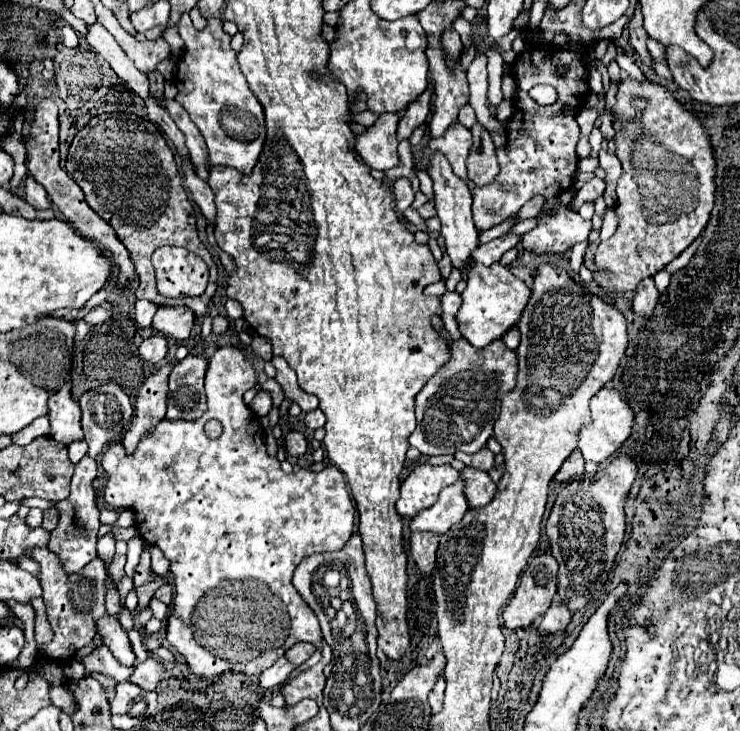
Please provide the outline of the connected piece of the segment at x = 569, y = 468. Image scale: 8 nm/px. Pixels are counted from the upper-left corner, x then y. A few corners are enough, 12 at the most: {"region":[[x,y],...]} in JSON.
{"region":[[575,451],[557,471],[555,481],[575,479],[583,475],[581,451]]}

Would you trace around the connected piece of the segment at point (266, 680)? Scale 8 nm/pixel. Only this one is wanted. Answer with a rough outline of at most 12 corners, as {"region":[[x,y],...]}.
{"region":[[285,657],[259,675],[261,689],[275,689],[295,665]]}

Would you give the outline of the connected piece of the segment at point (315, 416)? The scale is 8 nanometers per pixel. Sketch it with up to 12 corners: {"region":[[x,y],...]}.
{"region":[[321,409],[305,415],[309,429],[319,429],[325,425],[325,413]]}

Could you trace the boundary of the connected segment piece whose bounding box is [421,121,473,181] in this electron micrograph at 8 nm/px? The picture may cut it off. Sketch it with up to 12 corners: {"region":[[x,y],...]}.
{"region":[[455,121],[445,135],[429,137],[421,167],[429,169],[435,151],[443,153],[453,173],[469,181],[467,157],[473,135]]}

